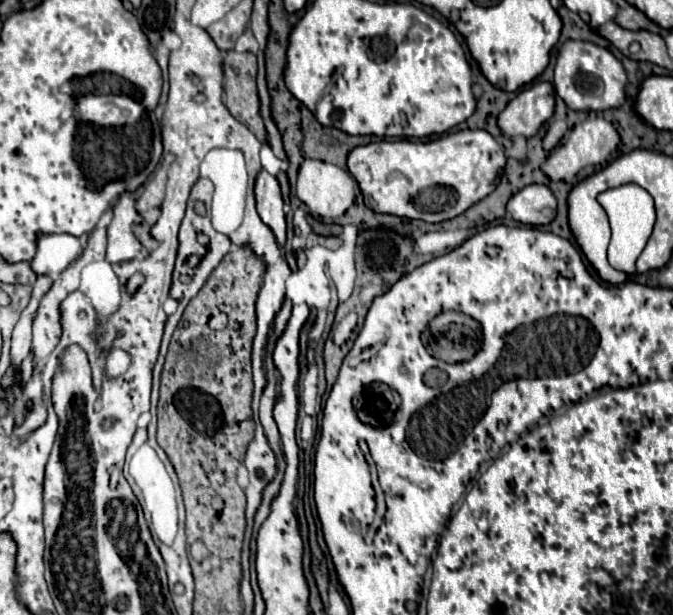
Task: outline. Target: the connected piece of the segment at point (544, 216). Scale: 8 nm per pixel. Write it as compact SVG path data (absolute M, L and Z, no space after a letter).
M527 185L519 193L515 193L509 203L507 211L511 217L525 225L547 225L555 219L557 213L557 199L547 185Z

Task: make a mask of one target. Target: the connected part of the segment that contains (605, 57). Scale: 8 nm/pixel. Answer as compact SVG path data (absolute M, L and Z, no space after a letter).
M565 41L555 59L555 93L575 111L603 111L607 107L619 107L625 101L627 75L623 65L607 49L589 41Z

